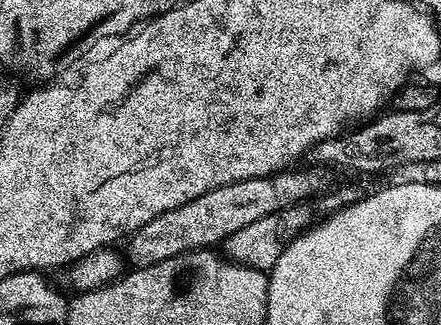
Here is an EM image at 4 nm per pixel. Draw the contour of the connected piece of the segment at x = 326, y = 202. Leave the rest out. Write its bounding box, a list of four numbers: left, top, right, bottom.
[221,184,365,273]

